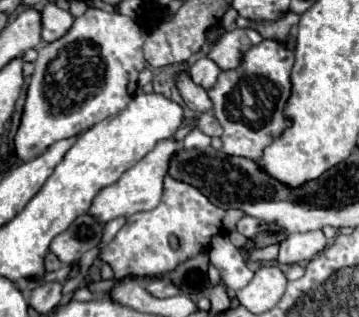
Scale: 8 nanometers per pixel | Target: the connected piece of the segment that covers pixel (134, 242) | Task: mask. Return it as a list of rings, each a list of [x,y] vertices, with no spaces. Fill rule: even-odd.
[[[167,176],[161,204],[149,212],[137,212],[129,216],[127,224],[115,234],[115,238],[99,250],[99,260],[107,262],[113,268],[117,280],[123,280],[127,276],[149,278],[167,274],[177,264],[207,250],[209,240],[215,234],[223,232],[223,214],[225,210],[213,206],[203,192],[199,192],[191,184]],[[171,236],[179,240],[177,250],[169,244]]]

